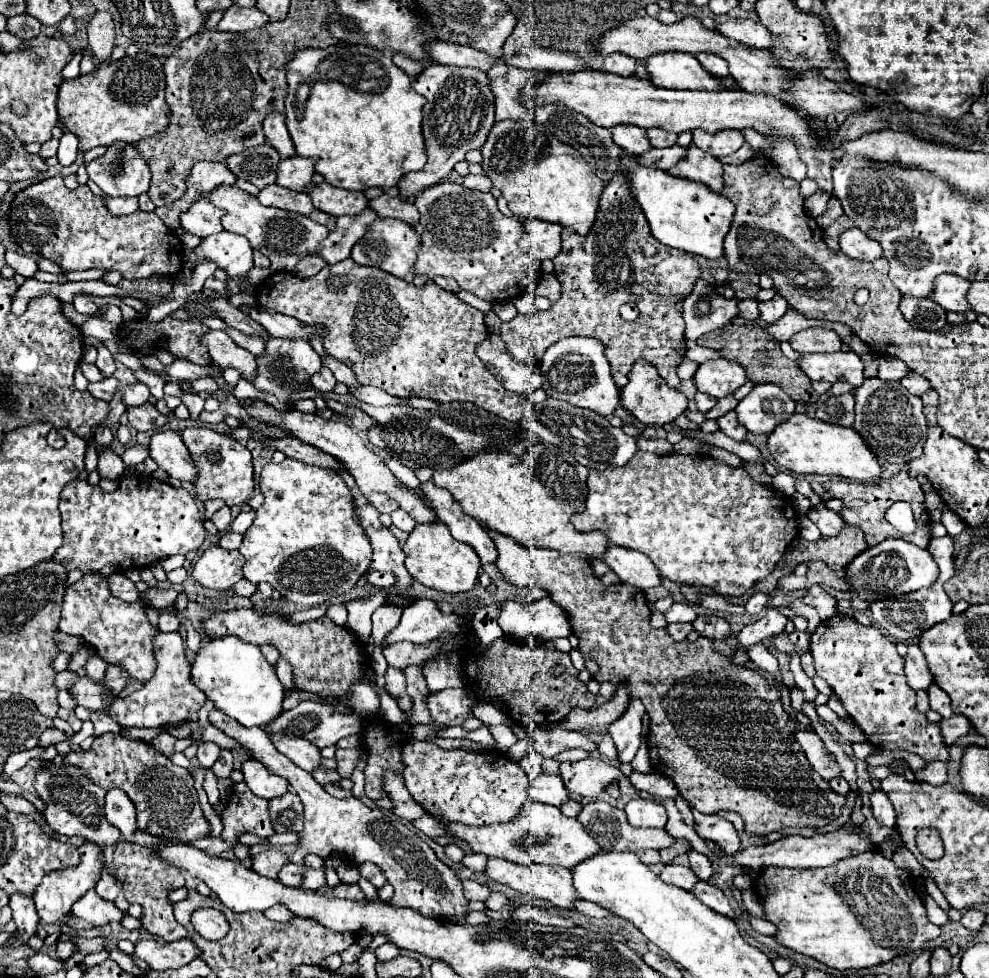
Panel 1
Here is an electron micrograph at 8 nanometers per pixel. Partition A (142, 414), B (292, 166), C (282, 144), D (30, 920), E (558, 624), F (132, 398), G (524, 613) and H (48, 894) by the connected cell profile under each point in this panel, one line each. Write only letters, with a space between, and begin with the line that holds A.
A
B
C
D
E G
F
H

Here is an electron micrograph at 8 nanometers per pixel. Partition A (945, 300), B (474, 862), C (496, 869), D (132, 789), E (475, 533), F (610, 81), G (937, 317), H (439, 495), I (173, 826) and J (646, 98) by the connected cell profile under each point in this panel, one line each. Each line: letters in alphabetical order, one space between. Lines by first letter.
A
B
C
D I
E H
F J
G

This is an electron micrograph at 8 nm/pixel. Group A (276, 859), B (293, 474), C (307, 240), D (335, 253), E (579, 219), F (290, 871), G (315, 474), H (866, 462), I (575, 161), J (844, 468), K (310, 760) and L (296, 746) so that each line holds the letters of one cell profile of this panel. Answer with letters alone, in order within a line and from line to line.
A
B G
C
D
E I
F
H J
K L

